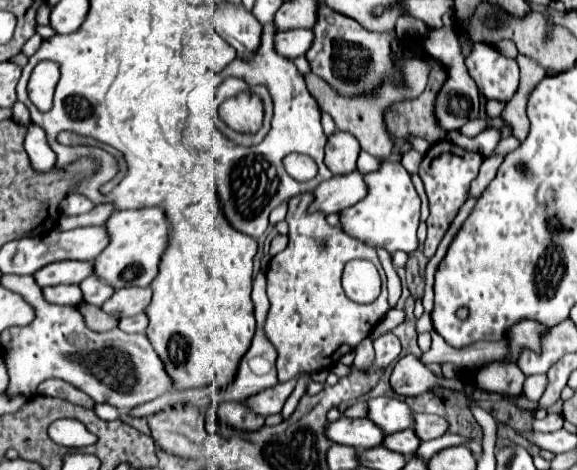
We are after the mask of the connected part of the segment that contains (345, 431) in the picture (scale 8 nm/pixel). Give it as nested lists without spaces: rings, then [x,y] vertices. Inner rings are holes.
[[[341,416],[335,422],[329,422],[325,426],[325,436],[329,436],[331,442],[351,446],[355,450],[375,448],[383,442],[383,432],[367,418],[353,420],[347,416]]]

